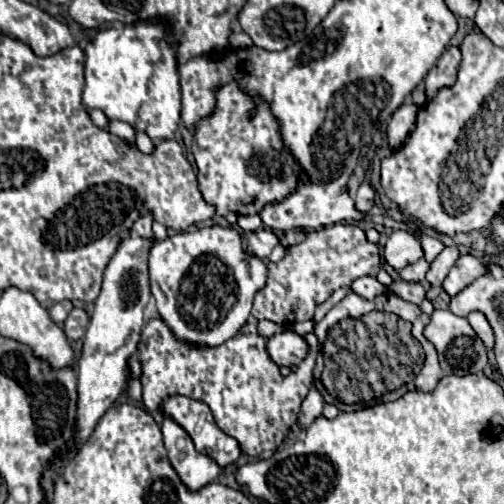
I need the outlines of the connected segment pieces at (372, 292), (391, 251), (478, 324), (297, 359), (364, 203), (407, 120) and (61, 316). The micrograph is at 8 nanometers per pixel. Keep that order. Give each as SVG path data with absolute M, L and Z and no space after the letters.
M358 278L358 280L354 280L352 290L354 290L358 296L362 296L362 298L372 300L374 296L384 294L388 288L386 288L384 284L380 284L376 278Z
M396 230L388 236L386 246L384 246L384 260L392 268L402 270L408 264L414 264L416 260L420 260L422 256L424 254L422 254L420 242L416 240L414 234L410 234L406 230Z
M472 312L468 316L468 322L474 328L474 332L480 336L480 340L486 344L486 348L494 348L494 334L492 334L492 328L490 328L486 316L480 312Z
M284 330L284 332L268 338L266 350L268 350L274 364L278 364L278 366L298 366L304 360L308 346L306 346L304 338L298 336L296 332Z
M360 184L358 194L356 194L356 208L370 212L372 206L374 206L374 196L376 196L376 192L372 190L370 184Z
M406 102L404 106L400 106L386 128L386 144L388 150L396 150L396 146L400 146L400 142L404 142L404 138L408 138L408 134L412 134L414 126L416 126L416 110L420 110L420 106Z
M62 300L62 302L58 302L58 304L54 304L54 306L50 308L50 316L52 316L52 320L54 320L56 324L62 324L72 308L74 308L74 306L72 306L70 300Z

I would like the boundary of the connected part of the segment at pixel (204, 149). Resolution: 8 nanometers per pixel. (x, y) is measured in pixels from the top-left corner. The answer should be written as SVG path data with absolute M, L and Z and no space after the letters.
M228 82L216 88L216 108L210 116L202 118L196 124L196 132L192 138L192 154L198 168L196 176L202 198L216 208L218 216L226 216L228 212L234 212L238 216L258 214L266 204L282 202L284 198L288 198L288 194L294 194L296 184L302 176L300 164L296 162L296 158L292 158L292 152L284 146L284 140L280 138L280 122L276 122L276 116L272 114L268 102L264 102L264 98L248 94L238 82Z

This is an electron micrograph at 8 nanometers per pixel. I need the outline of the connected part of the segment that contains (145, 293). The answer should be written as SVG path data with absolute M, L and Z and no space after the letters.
M160 222L152 226L154 238L140 238L130 234L124 238L112 256L104 272L102 292L94 302L90 326L84 338L84 348L78 362L78 420L76 420L76 446L86 442L104 412L116 402L122 390L126 390L128 376L126 366L132 352L136 352L140 328L144 324L144 308L150 300L148 282L148 250L152 242L160 242L168 236L168 228Z

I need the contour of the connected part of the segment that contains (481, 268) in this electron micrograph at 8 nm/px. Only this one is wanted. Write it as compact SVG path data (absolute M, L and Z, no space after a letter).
M472 254L460 256L458 262L448 272L442 288L446 290L448 296L456 296L460 290L464 290L468 284L472 284L484 272L486 272L486 264L482 262L482 258L472 256Z

